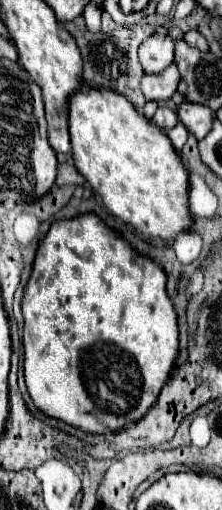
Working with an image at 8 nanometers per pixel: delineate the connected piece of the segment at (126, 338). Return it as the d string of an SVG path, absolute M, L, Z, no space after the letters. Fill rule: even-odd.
M82 214L70 220L54 222L48 230L48 234L42 238L36 260L32 266L30 280L26 284L24 300L22 300L22 312L24 312L24 378L30 392L32 402L36 408L40 408L46 416L62 420L74 428L80 428L90 434L104 434L106 430L122 430L140 418L146 416L148 408L154 406L162 386L166 384L174 362L178 358L178 326L176 326L176 312L172 306L172 300L166 294L166 276L164 270L148 256L140 256L132 246L120 238L114 230L110 230L96 214Z

